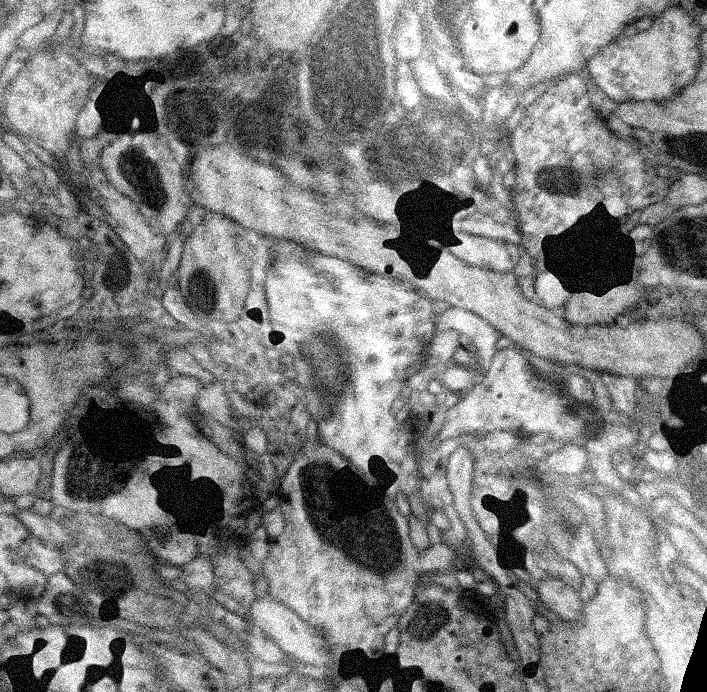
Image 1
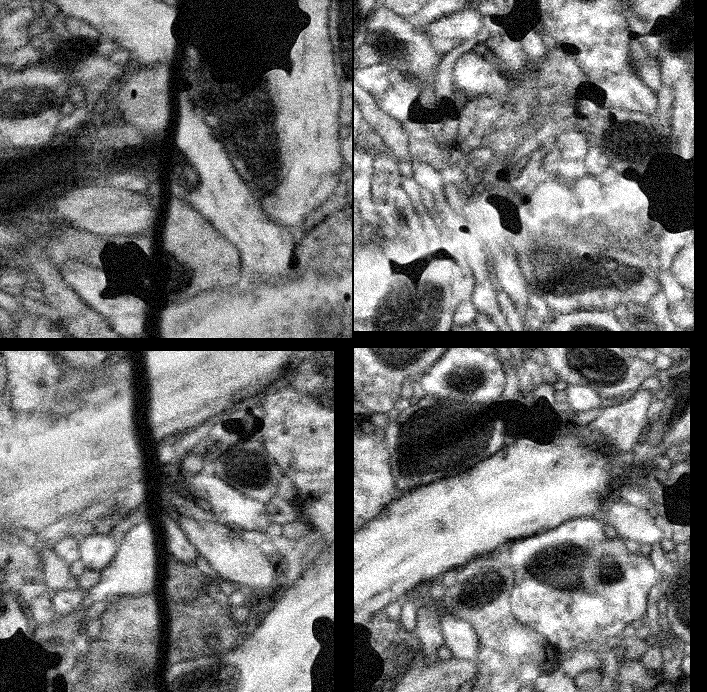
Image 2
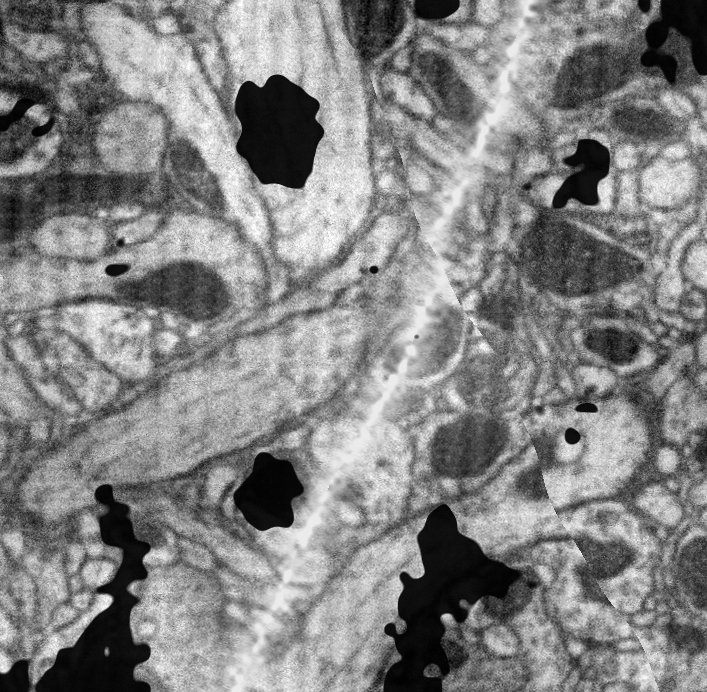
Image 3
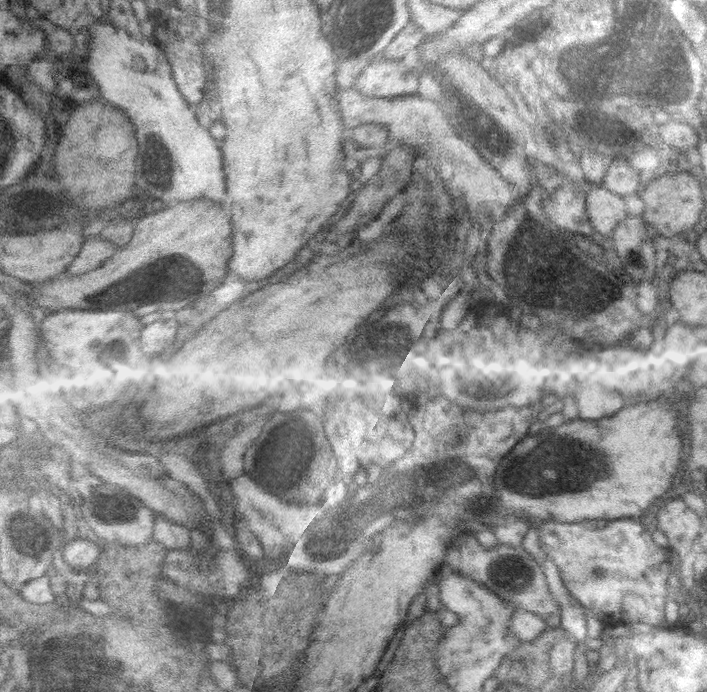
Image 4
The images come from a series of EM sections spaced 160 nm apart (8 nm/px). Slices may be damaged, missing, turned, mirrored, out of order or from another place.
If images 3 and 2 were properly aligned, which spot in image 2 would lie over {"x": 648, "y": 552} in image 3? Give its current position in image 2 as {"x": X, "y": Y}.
{"x": 635, "y": 574}

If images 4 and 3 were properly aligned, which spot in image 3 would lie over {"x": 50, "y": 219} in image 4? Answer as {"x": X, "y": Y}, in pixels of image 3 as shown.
{"x": 68, "y": 201}

